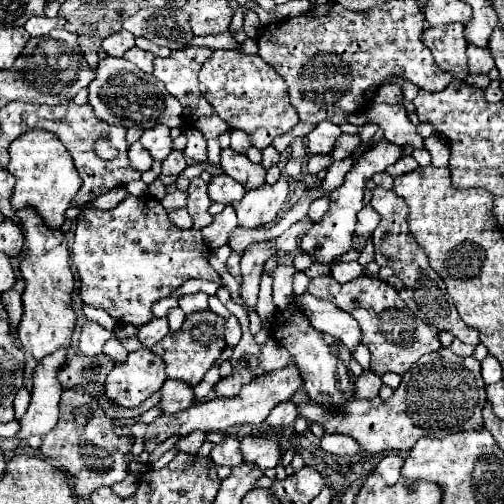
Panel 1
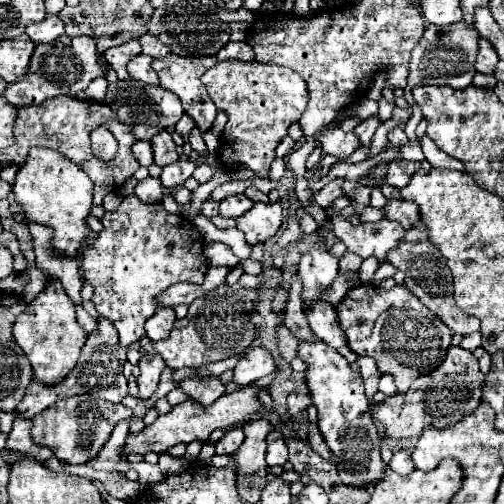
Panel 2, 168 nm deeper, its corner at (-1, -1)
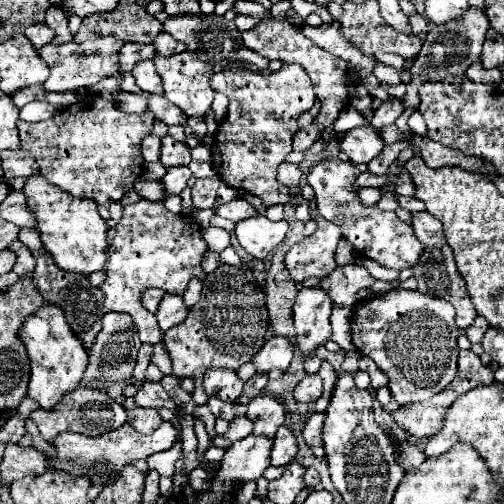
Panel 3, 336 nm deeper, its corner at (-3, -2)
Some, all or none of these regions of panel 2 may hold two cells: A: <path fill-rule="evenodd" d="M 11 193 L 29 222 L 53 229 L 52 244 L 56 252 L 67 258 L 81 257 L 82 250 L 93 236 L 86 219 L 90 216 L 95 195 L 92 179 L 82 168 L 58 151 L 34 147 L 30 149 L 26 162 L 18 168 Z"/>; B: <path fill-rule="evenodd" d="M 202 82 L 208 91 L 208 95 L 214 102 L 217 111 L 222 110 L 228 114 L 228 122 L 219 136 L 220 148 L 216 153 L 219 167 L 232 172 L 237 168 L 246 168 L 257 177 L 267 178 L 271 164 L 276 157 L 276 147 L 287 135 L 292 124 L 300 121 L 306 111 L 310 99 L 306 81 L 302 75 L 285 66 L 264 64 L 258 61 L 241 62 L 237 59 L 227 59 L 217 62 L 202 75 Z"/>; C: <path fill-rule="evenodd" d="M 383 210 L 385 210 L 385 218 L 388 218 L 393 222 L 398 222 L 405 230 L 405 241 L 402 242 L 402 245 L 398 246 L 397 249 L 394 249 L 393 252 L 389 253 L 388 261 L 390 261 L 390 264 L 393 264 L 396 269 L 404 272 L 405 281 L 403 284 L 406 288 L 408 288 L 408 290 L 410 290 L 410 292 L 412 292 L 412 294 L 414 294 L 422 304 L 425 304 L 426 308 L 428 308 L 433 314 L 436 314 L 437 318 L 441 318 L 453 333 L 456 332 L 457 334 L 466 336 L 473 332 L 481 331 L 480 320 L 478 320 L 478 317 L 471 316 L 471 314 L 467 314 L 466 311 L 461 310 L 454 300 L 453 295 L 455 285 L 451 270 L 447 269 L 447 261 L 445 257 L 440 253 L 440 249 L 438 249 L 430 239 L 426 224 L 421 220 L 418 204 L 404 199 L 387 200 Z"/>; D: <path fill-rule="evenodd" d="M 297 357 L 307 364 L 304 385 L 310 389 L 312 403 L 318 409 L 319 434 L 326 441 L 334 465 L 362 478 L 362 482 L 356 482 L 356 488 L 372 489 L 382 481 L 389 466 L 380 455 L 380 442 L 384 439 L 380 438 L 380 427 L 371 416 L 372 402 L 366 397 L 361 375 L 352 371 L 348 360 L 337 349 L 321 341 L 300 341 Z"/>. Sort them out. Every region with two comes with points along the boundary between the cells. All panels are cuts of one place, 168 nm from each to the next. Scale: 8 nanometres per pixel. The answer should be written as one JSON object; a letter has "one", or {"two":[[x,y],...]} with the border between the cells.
{"A":"one","B":"one","C":"one","D":"one"}

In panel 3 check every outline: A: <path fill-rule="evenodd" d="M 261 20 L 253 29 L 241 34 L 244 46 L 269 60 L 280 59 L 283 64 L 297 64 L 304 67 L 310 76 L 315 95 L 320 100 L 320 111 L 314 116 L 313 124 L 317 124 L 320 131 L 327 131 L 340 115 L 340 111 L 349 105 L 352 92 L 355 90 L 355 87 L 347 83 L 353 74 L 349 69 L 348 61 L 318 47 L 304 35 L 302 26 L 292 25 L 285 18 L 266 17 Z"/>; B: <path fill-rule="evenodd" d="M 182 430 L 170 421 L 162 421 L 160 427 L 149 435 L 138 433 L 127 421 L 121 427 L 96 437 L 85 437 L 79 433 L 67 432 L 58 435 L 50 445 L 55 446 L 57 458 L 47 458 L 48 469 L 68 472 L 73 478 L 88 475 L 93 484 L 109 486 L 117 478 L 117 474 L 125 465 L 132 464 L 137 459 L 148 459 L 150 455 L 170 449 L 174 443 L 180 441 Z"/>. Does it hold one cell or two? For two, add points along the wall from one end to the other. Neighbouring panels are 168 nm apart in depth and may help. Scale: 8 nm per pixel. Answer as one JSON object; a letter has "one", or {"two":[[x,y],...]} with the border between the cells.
{"A":"one","B":"one"}

